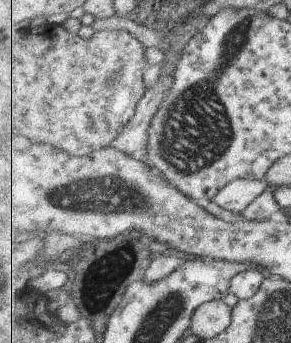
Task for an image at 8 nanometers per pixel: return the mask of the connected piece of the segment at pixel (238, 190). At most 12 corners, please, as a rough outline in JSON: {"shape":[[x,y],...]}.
{"shape":[[238,179],[221,190],[224,208],[244,214],[268,189],[266,180]]}

